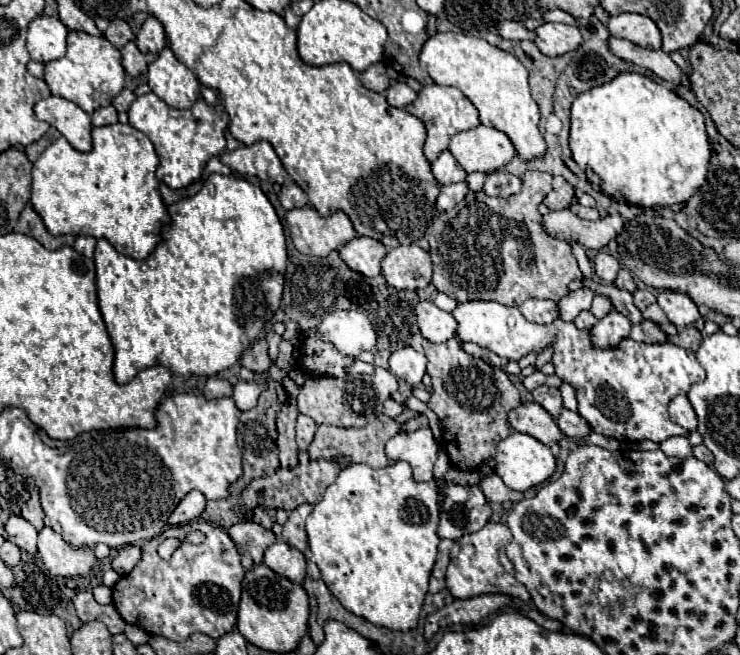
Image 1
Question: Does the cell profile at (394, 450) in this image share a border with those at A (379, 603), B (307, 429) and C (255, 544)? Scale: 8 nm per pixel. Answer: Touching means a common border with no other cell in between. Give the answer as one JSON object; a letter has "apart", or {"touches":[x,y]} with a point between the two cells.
{"A":{"touches":[412,470]},"B":"apart","C":"apart"}

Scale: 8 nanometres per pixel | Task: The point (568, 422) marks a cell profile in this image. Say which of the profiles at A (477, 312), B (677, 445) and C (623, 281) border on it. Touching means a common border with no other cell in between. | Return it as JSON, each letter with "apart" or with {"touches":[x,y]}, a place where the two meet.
{"A":{"touches":[585,420]},"B":"apart","C":"apart"}

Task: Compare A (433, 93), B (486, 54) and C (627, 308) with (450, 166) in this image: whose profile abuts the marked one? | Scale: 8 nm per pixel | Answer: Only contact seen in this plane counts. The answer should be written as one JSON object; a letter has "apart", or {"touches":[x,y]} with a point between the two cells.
{"A":{"touches":[439,155]},"B":"apart","C":"apart"}

